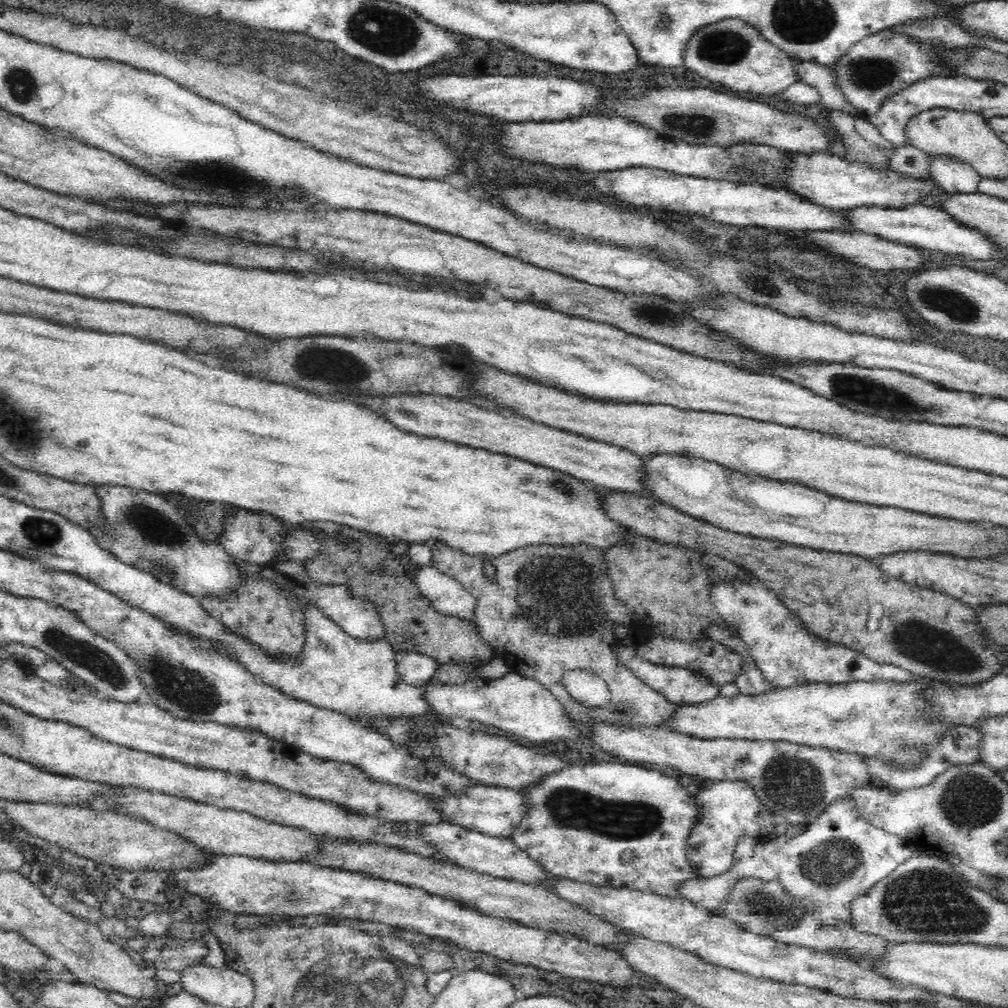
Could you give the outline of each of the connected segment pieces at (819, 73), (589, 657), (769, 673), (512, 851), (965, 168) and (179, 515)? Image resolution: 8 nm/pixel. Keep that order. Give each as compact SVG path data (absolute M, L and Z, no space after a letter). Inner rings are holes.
M797 58L794 59L794 65L799 80L817 88L821 103L827 110L845 112L854 119L860 116L856 106L850 103L845 93L842 92L840 84L837 84L838 76L832 68Z
M431 544L431 550L433 553L432 566L447 574L448 576L454 577L466 590L471 591L472 595L475 596L477 600L476 608L476 620L477 624L480 625L478 628L479 637L488 646L492 647L493 654L496 658L500 658L505 661L509 666L510 670L516 671L524 676L529 676L530 678L536 679L538 682L542 683L546 689L552 691L554 696L565 704L566 710L569 712L570 718L575 721L586 724L613 724L617 728L638 728L638 727L664 727L669 728L670 720L677 716L679 703L675 703L664 696L662 693L655 691L650 688L647 684L644 684L642 680L636 678L623 664L615 657L614 651L614 639L616 638L616 632L614 631L614 624L625 624L627 627L630 626L631 622L636 620L636 615L633 614L626 608L623 604L620 604L616 599L613 598L613 588L609 578L606 574L606 565L604 565L604 552L597 551L596 553L588 553L587 547L570 547L570 546L557 546L551 547L548 545L522 548L522 552L510 552L510 556L500 556L500 558L494 558L494 560L483 560L480 557L470 557L467 555L462 555L462 553L455 552L454 550L447 547L445 544ZM575 668L590 670L596 676L605 680L610 687L610 692L612 693L612 698L608 702L608 706L604 708L588 708L587 706L582 706L579 702L576 702L570 695L569 692L564 688L562 682L562 675L567 670L572 670Z
M751 573L749 579L741 582L722 580L722 583L715 583L712 599L716 611L738 627L739 637L745 643L745 651L768 680L772 681L774 689L806 681L842 684L857 680L918 679L918 675L897 664L878 663L858 649L814 634L798 615L794 615L790 608L782 604L762 579L755 578Z
M402 824L402 827L418 828L426 840L432 841L444 855L448 855L451 862L458 864L460 867L467 867L478 873L494 876L498 879L507 879L518 881L526 885L540 886L543 888L554 888L559 880L564 877L546 871L538 860L532 859L526 850L520 848L512 838L503 838L488 836L481 832L471 831L458 824L454 825L431 825L422 826L422 824L410 825Z
M930 155L930 158L930 171L940 189L958 194L978 190L982 176L972 165L947 155Z
M98 485L98 497L102 499L102 512L106 516L106 531L92 534L122 562L150 572L154 566L152 559L158 559L158 564L169 564L176 578L168 584L198 598L235 587L239 572L232 556L220 544L202 544L182 511L166 497L144 489L112 485Z

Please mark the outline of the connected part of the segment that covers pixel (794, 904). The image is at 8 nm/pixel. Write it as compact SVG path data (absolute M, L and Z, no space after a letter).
M738 878L734 882L730 892L721 900L721 917L733 920L742 930L752 932L758 936L772 936L774 932L782 932L793 928L802 916L806 916L808 911L802 908L801 900L790 895L791 892L780 880L768 880L765 882L760 878Z

